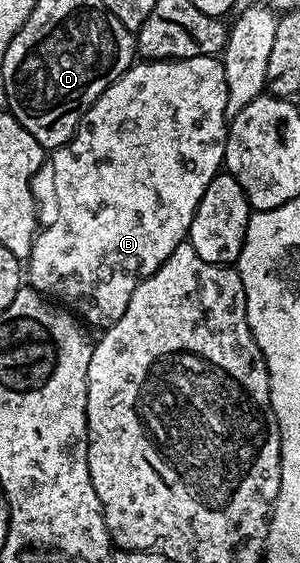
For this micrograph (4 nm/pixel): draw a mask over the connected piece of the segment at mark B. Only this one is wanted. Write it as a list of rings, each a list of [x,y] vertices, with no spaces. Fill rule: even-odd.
[[[218,56],[194,57],[184,61],[144,60],[132,64],[109,87],[105,87],[105,91],[92,103],[89,111],[85,111],[79,130],[71,136],[70,141],[50,154],[49,169],[51,165],[51,181],[55,184],[55,218],[48,223],[47,229],[45,225],[36,232],[31,253],[25,258],[25,277],[30,288],[48,299],[54,299],[60,306],[70,307],[88,326],[96,325],[96,330],[102,331],[117,323],[117,319],[125,315],[125,307],[129,307],[129,299],[140,280],[153,275],[157,267],[161,267],[161,263],[165,263],[165,259],[173,255],[177,246],[188,240],[197,203],[201,203],[201,195],[205,195],[205,187],[209,187],[215,174],[224,168],[228,128],[227,84],[223,63]]]

